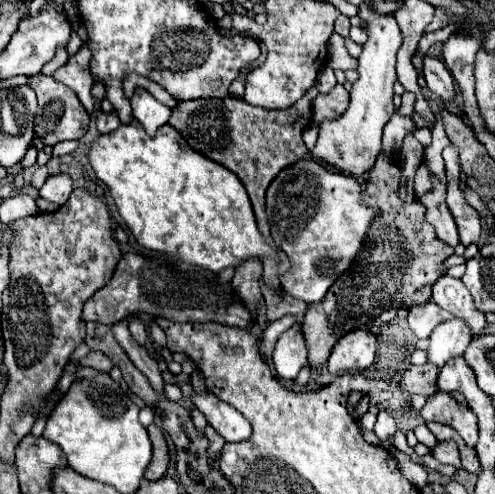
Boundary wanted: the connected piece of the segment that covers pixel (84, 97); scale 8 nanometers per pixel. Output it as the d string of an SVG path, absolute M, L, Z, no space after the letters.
M84 44L80 46L80 50L76 54L72 54L68 58L68 62L64 66L60 66L56 72L54 72L54 78L62 84L66 84L68 88L72 88L76 92L76 96L80 98L82 106L86 108L88 114L94 112L96 108L96 102L92 100L92 86L94 86L94 80L92 80L92 74L90 74L90 48Z

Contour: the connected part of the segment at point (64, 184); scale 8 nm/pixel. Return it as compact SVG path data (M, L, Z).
M56 174L56 176L48 176L44 186L40 188L40 196L48 202L54 202L58 206L62 206L70 192L72 192L72 178L68 174Z

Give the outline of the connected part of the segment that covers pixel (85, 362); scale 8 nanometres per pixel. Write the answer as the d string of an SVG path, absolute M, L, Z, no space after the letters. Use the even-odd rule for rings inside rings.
M94 350L94 352L90 352L86 358L80 360L80 366L90 366L90 368L96 368L96 370L100 370L100 372L108 372L114 364L108 360L108 356L104 356L102 352Z

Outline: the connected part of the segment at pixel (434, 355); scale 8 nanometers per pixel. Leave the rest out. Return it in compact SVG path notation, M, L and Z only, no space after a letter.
M452 318L444 324L438 324L430 336L428 362L436 366L444 366L446 360L460 356L472 340L472 330L460 318Z

